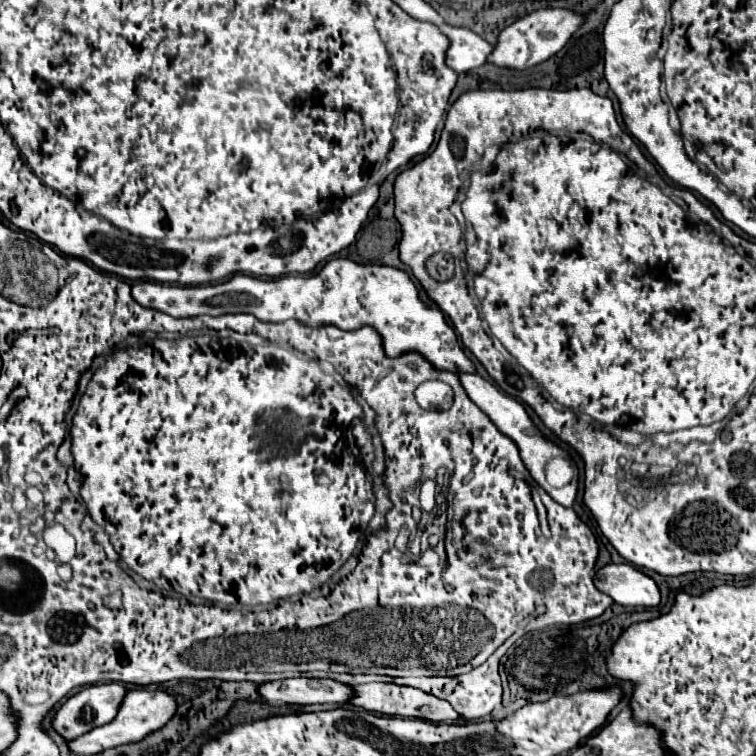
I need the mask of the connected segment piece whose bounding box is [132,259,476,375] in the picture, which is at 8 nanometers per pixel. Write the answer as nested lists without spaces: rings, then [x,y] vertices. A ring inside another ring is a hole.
[[[332,259],[314,275],[286,275],[274,281],[262,281],[250,275],[234,275],[218,285],[176,287],[152,281],[132,285],[136,303],[162,311],[172,317],[200,317],[226,313],[252,313],[262,323],[284,323],[294,319],[308,327],[334,325],[344,331],[374,327],[382,337],[384,353],[396,359],[404,353],[420,353],[436,369],[460,373],[476,373],[474,363],[464,353],[454,329],[446,323],[442,311],[420,299],[418,287],[406,271],[386,265],[360,265],[352,259]]]

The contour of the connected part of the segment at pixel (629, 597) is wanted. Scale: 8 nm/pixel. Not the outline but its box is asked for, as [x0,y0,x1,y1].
[594,563,660,607]

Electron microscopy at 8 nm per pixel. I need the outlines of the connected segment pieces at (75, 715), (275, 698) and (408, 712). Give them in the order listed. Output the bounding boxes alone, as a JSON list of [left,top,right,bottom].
[[52,683,128,741],[260,679,354,706],[354,683,458,723]]

